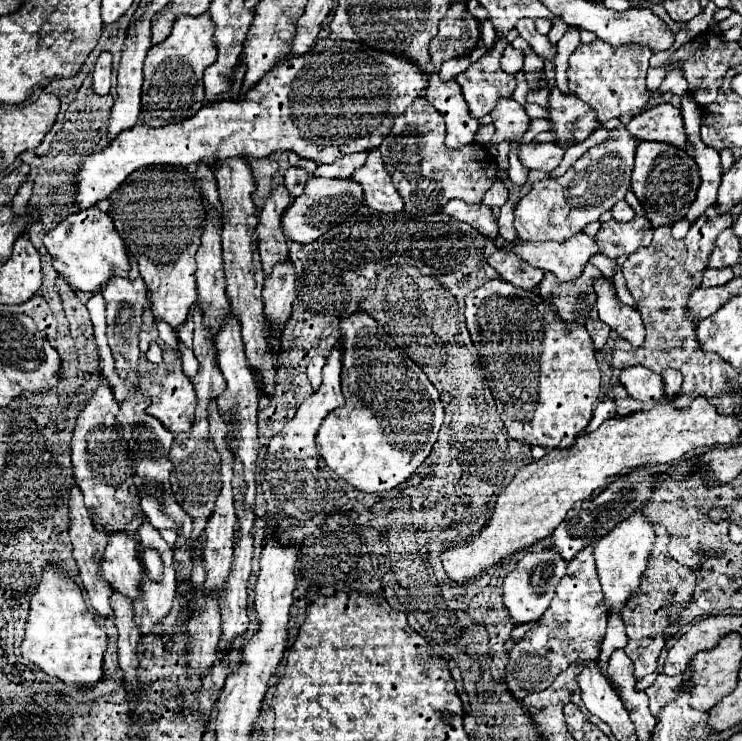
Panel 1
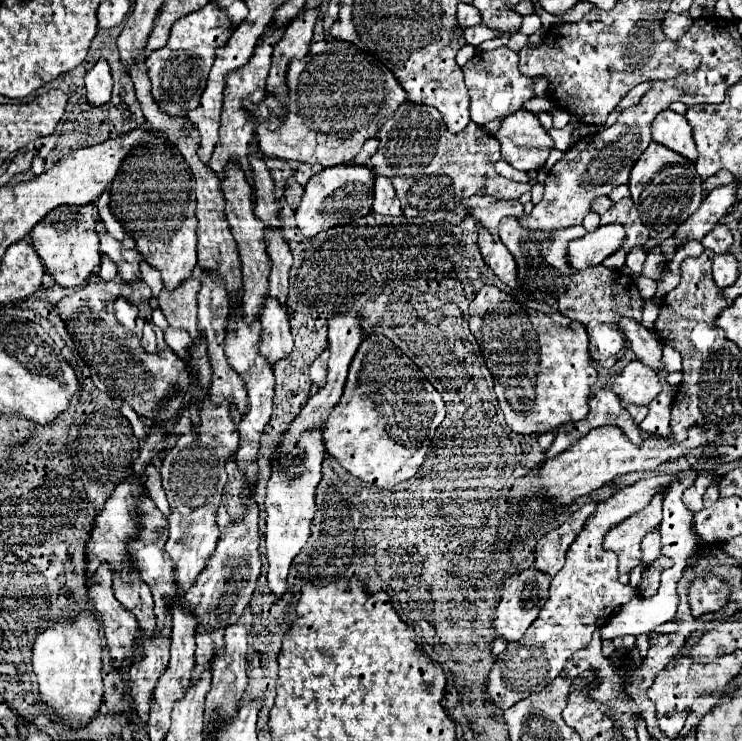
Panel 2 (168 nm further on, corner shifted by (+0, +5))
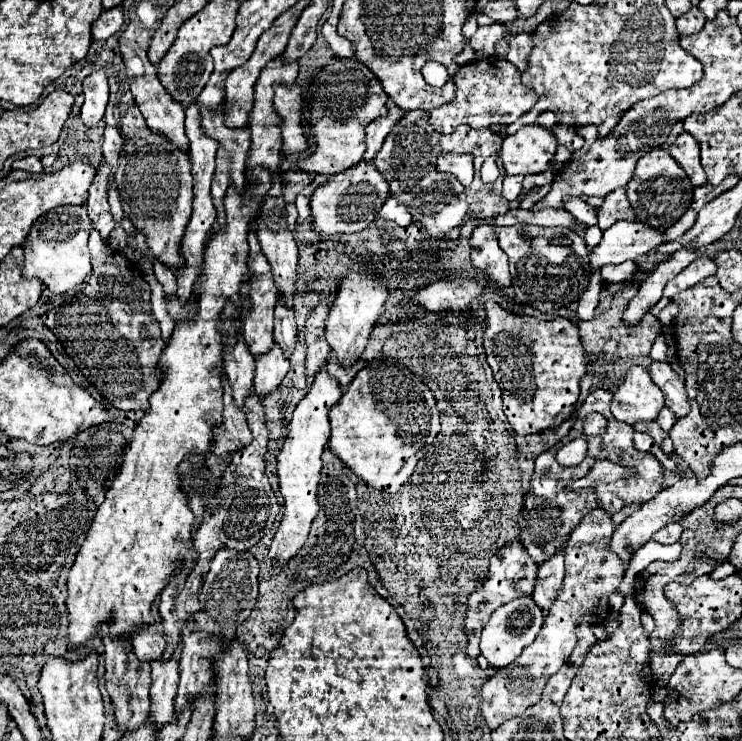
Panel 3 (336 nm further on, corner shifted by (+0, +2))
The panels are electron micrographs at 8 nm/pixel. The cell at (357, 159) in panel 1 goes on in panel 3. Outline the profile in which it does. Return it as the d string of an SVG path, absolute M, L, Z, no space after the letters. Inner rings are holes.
M388 101L386 107L388 107L388 113L386 113L384 117L372 121L372 123L368 125L368 129L366 129L366 145L368 145L368 149L366 149L364 161L372 161L372 159L376 157L376 153L378 153L378 149L382 147L386 135L388 135L388 133L392 131L392 127L404 117L404 111L402 111L394 101Z

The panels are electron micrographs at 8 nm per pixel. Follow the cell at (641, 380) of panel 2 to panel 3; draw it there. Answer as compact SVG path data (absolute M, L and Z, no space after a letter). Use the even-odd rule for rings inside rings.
M630 367L624 383L614 393L612 415L628 425L640 421L656 421L660 409L664 407L664 397L658 385L652 381L644 367Z

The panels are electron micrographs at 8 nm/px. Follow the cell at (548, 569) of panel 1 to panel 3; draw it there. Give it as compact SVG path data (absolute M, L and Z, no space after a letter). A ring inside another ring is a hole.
M520 597L518 601L510 601L510 605L498 607L492 613L486 627L482 629L482 639L480 639L480 651L488 659L488 665L494 671L512 665L516 657L522 653L522 649L534 641L534 637L542 627L542 621L544 613L538 609L538 605L534 605L534 599L530 597Z

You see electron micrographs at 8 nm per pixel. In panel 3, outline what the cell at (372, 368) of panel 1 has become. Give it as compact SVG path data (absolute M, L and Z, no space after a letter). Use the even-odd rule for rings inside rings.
M382 357L370 361L368 367L358 371L354 381L348 385L348 391L330 409L330 425L330 451L338 455L370 487L396 493L414 473L424 447L430 445L432 439L440 433L440 411L432 391L412 371L408 371L396 359Z

